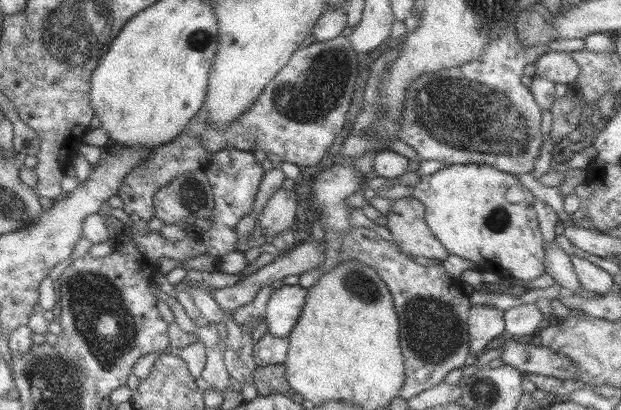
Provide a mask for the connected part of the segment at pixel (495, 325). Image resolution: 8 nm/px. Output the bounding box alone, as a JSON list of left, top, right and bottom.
[466,304,504,359]

